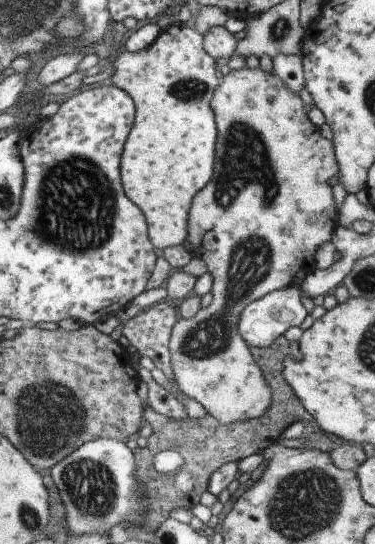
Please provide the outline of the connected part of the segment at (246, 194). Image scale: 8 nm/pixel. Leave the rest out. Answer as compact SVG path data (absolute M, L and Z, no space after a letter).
M245 67L240 70L232 70L224 79L222 86L213 96L213 111L215 112L217 129L219 130L219 139L217 142L217 158L214 178L197 194L197 198L193 200L189 223L189 238L193 253L200 251L201 259L204 259L209 273L213 277L213 288L211 290L213 302L205 309L202 309L193 319L180 318L176 323L171 338L171 363L174 371L174 381L178 389L180 389L188 398L199 402L207 414L212 415L221 423L241 423L243 420L252 420L253 418L262 418L269 410L272 403L272 389L266 383L262 369L258 367L249 344L242 338L239 333L239 318L248 305L262 299L271 292L288 288L289 286L303 287L306 277L317 271L317 252L320 247L327 242L331 242L335 235L335 230L339 227L338 223L338 207L336 207L336 197L334 197L334 189L330 185L330 179L338 177L341 171L341 165L337 159L337 147L330 139L326 139L312 121L310 115L306 111L306 103L302 100L301 95L296 91L291 91L286 83L274 72L266 72L264 68L248 69Z

